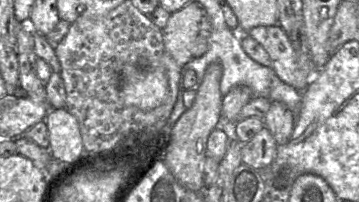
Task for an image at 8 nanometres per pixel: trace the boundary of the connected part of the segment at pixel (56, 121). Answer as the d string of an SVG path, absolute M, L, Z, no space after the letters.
M50 109L45 122L49 133L49 152L60 162L72 162L84 152L77 119L66 109Z

